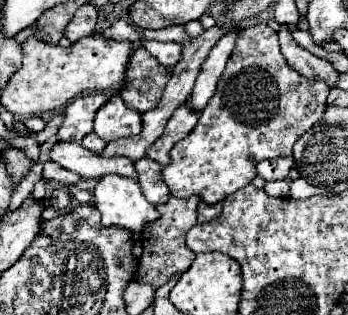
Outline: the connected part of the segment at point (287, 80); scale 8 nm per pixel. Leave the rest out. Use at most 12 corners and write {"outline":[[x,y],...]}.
{"outline":[[243,30],[197,126],[169,152],[171,194],[207,204],[291,156],[329,86]]}

